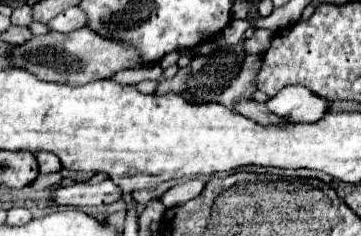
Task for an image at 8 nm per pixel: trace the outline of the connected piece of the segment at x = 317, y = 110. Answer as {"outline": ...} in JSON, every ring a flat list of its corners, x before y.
{"outline":[[286,86,274,98,270,98,266,106,280,118,316,122,328,112,330,102,312,94,304,86]]}

